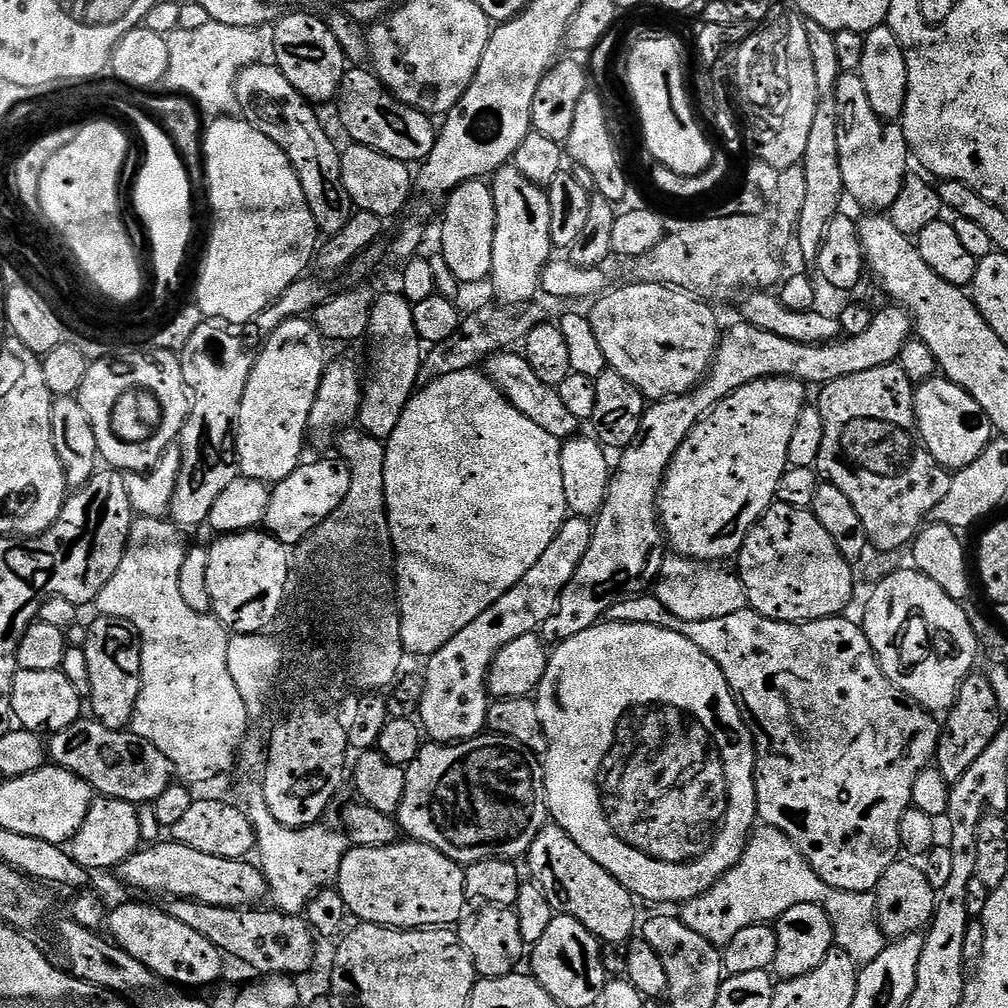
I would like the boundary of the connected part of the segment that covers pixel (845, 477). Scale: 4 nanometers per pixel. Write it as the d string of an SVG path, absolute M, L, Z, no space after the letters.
M899 363L878 366L878 370L866 370L862 374L850 374L850 378L838 378L834 382L823 385L819 389L820 401L818 407L822 414L822 450L816 459L816 471L823 483L830 486L838 486L846 498L850 498L850 503L858 513L858 518L862 518L862 526L866 526L866 538L873 549L880 552L896 552L899 548L907 549L912 541L916 539L917 532L922 525L931 517L934 506L950 494L953 473L949 469L943 468L938 461L932 457L930 450L920 440L920 433L916 430L916 411L914 410L914 398L916 397L914 385L910 378L901 370Z

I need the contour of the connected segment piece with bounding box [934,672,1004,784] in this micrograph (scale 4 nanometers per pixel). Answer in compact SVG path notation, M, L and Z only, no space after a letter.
M973 672L959 688L955 706L950 708L946 719L946 729L941 731L939 745L936 748L934 762L948 783L956 783L970 768L984 749L994 740L1004 726L1003 711L997 702L997 695L985 673Z

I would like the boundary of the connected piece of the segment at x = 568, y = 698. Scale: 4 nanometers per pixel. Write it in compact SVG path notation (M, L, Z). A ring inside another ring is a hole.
M601 622L592 628L582 630L582 634L574 634L574 638L563 640L562 643L551 649L546 674L535 690L534 699L538 706L538 718L542 718L542 730L548 739L548 750L542 756L542 767L549 817L559 828L566 830L566 834L570 834L570 838L574 838L574 842L578 842L578 846L582 846L582 850L586 850L586 854L590 854L590 858L594 858L594 862L598 862L598 866L602 866L602 870L614 874L614 878L618 878L618 882L622 882L622 886L626 886L626 890L630 890L637 901L649 900L652 904L683 906L688 900L706 894L706 890L713 888L739 862L758 820L756 811L756 745L752 742L752 732L748 728L748 723L744 721L744 715L740 713L740 708L736 705L736 699L722 674L722 670L718 670L716 663L706 654L702 654L702 650L698 650L698 646L694 646L694 642L690 642L690 638L682 638L682 634L674 634L674 630L662 630L658 626Z

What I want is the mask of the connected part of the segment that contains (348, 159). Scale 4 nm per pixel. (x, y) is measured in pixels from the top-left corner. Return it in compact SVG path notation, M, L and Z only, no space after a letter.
M349 143L340 153L342 162L342 186L350 194L353 205L359 211L369 212L381 218L396 216L414 196L414 172L398 158L390 158L373 148Z

